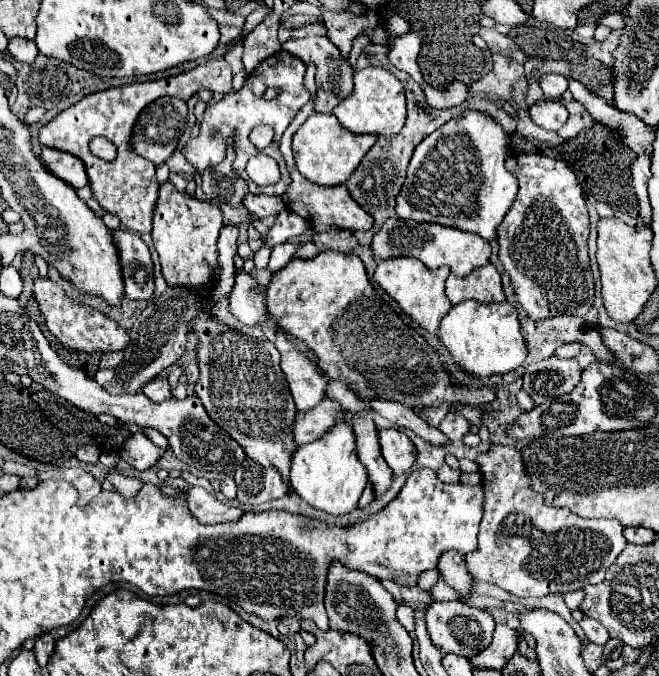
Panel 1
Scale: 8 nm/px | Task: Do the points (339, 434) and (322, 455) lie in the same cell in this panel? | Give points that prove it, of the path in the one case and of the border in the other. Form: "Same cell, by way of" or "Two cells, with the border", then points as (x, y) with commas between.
Same cell, by way of (334, 447)

